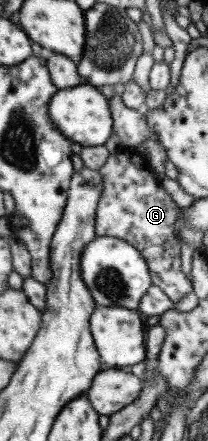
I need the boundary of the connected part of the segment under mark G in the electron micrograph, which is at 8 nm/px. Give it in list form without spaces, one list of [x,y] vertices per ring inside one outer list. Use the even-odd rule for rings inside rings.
[[[124,146],[109,154],[106,163],[97,171],[102,177],[102,193],[96,206],[95,236],[117,238],[133,246],[147,263],[150,283],[174,304],[191,290],[180,261],[180,245],[175,227],[180,224],[181,209],[158,186],[154,172],[135,147]]]

